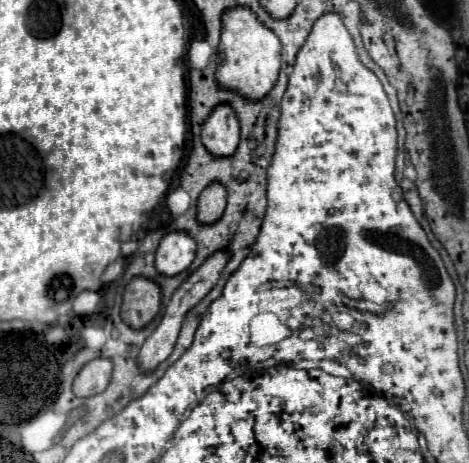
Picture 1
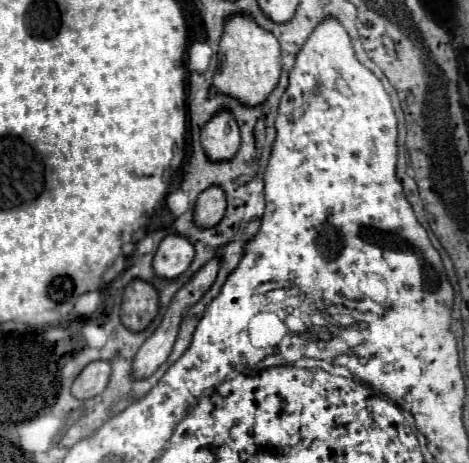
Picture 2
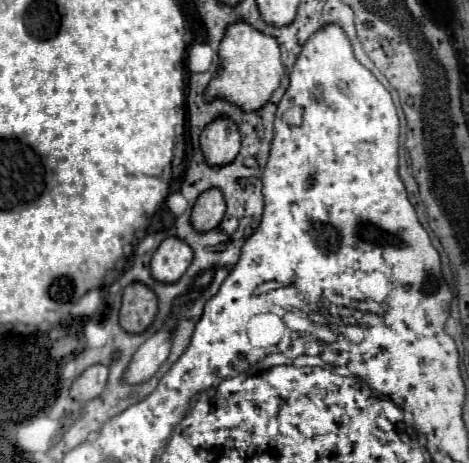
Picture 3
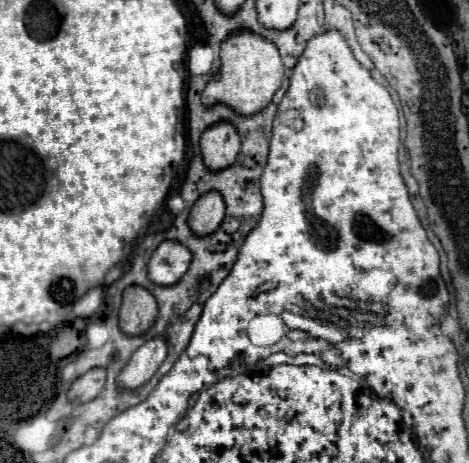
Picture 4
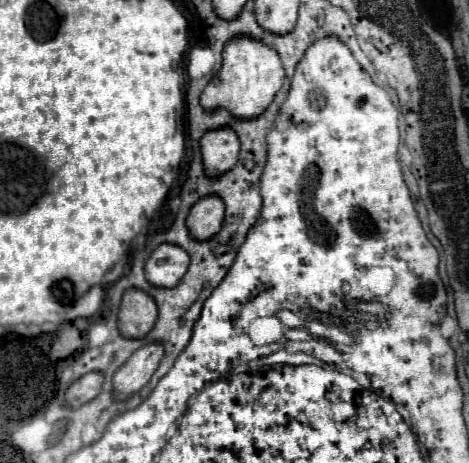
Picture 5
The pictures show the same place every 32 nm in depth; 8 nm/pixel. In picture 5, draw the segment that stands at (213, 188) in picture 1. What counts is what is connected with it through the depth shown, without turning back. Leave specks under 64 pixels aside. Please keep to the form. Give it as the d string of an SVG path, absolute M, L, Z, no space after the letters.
M210 194L200 198L192 206L186 224L196 240L208 240L220 230L222 220L224 220L224 202L220 200L220 196Z

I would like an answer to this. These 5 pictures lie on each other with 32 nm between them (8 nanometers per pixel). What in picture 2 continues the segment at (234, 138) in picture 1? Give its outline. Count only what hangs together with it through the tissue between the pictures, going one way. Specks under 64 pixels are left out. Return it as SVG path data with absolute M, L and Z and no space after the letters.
M218 110L202 128L202 148L212 160L230 160L240 148L240 130L230 110Z

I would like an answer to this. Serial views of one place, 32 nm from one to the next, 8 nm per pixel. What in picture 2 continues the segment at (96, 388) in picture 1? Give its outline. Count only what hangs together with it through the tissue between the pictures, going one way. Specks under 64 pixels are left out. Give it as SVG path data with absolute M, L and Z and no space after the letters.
M104 360L90 362L74 380L72 394L80 400L88 400L88 398L102 394L110 380L110 372L112 372L112 366L108 362L104 362Z

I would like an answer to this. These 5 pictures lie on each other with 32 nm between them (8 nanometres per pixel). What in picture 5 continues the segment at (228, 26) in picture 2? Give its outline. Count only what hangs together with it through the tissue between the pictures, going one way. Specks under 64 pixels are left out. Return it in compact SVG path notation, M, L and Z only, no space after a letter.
M238 36L224 44L222 68L216 76L212 76L212 80L204 88L200 102L206 110L226 108L238 118L252 118L264 112L264 108L268 108L282 82L284 68L278 52L262 40L256 40L252 36Z

